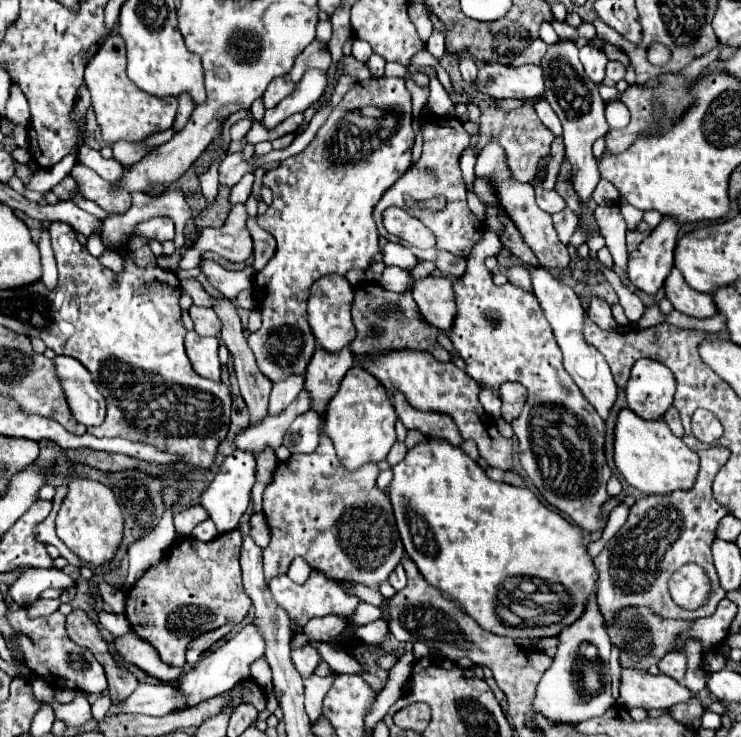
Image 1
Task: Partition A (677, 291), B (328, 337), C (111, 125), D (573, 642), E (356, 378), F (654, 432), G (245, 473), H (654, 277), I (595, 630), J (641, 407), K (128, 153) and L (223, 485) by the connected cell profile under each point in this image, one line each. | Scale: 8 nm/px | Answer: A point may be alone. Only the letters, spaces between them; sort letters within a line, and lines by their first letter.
A
B
C
D I
E
F
G L
H
J
K

